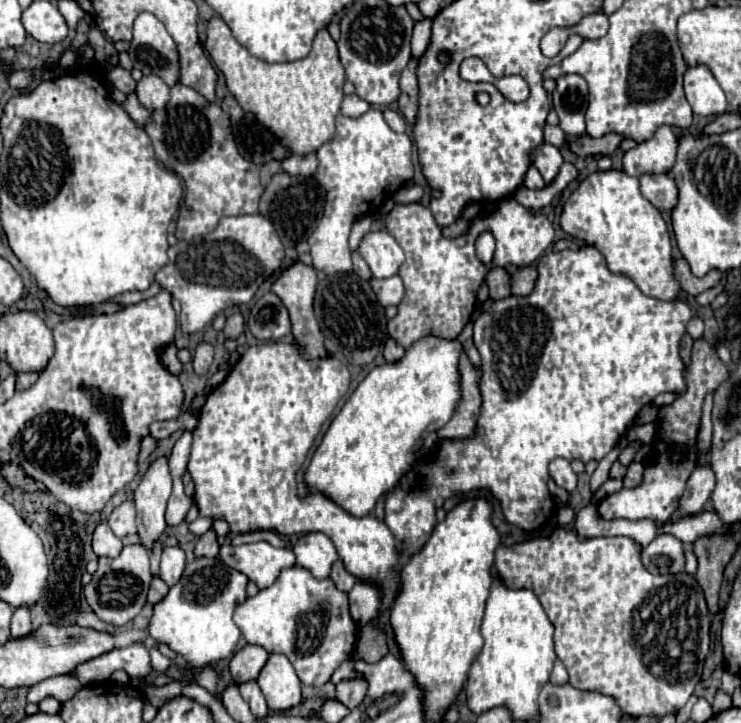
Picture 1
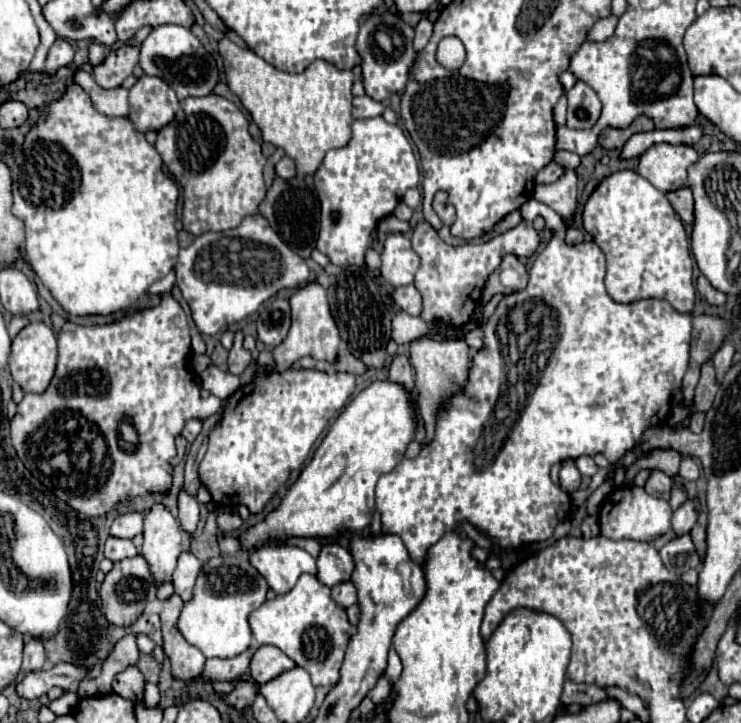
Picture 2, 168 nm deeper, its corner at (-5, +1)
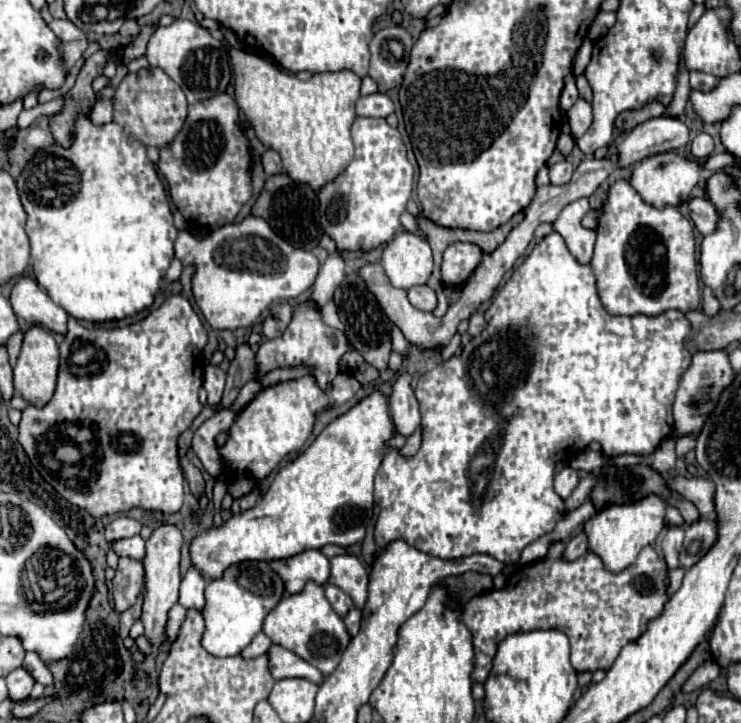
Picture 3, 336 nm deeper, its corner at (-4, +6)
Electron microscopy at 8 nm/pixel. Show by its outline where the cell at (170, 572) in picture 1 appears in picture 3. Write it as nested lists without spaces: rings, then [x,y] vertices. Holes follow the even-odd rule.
[[[190,565],[182,577],[178,603],[188,609],[190,607],[202,609],[204,607],[204,587],[206,587],[206,579],[202,577],[202,573],[198,573],[198,569],[194,569],[194,565]]]

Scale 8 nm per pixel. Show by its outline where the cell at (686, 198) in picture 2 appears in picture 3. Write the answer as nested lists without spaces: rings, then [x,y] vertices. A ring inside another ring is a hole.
[[[692,197],[688,201],[688,213],[690,213],[690,219],[694,221],[696,229],[704,235],[712,233],[716,229],[716,211],[714,207],[710,205],[708,199],[700,199],[700,197]]]

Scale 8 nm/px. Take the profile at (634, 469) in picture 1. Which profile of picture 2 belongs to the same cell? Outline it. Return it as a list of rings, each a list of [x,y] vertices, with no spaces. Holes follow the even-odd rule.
[[[653,470],[651,478],[645,484],[645,490],[651,496],[657,496],[657,498],[663,498],[663,500],[671,498],[671,488],[673,488],[673,480],[661,470]]]

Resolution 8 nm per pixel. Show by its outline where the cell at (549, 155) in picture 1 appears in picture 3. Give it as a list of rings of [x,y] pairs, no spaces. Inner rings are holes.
[[[588,199],[572,201],[570,205],[566,205],[566,209],[562,209],[558,219],[552,223],[554,231],[558,231],[564,237],[570,253],[580,263],[588,263],[592,259],[592,249],[596,241],[596,233],[580,225],[580,219],[586,215],[588,209]]]

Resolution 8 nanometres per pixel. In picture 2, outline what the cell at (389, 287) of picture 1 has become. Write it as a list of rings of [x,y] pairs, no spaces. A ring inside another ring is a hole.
[[[411,284],[411,286],[401,286],[397,290],[393,290],[393,300],[395,304],[411,314],[411,316],[419,316],[421,310],[423,310],[423,304],[421,304],[421,294],[417,292],[417,288]]]

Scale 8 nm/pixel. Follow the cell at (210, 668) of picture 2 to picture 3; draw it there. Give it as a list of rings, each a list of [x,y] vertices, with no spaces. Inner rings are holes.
[[[258,633],[258,635],[254,637],[254,641],[252,641],[246,649],[242,649],[240,657],[246,657],[246,659],[260,657],[260,655],[264,655],[264,653],[268,651],[268,647],[270,647],[270,645],[272,645],[272,641],[270,641],[264,633]]]

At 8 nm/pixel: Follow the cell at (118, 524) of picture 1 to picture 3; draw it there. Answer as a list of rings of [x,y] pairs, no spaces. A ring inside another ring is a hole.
[[[118,517],[106,527],[106,541],[112,543],[112,541],[124,539],[124,537],[134,537],[140,533],[140,529],[142,529],[140,521],[132,519],[132,517]]]

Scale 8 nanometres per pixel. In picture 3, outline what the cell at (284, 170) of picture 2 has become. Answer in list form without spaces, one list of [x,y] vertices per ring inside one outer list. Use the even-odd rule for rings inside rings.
[[[272,149],[262,155],[262,163],[264,163],[266,175],[276,175],[276,173],[282,173],[282,171],[284,171],[284,169],[282,169],[282,159],[280,159],[280,155],[278,155],[276,151],[272,151]]]

